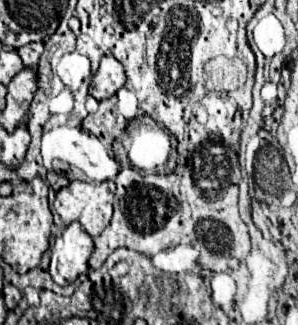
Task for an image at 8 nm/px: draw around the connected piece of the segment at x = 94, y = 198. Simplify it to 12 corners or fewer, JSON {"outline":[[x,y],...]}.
{"outline":[[70,182],[56,194],[64,224],[94,238],[112,218],[114,182]]}

